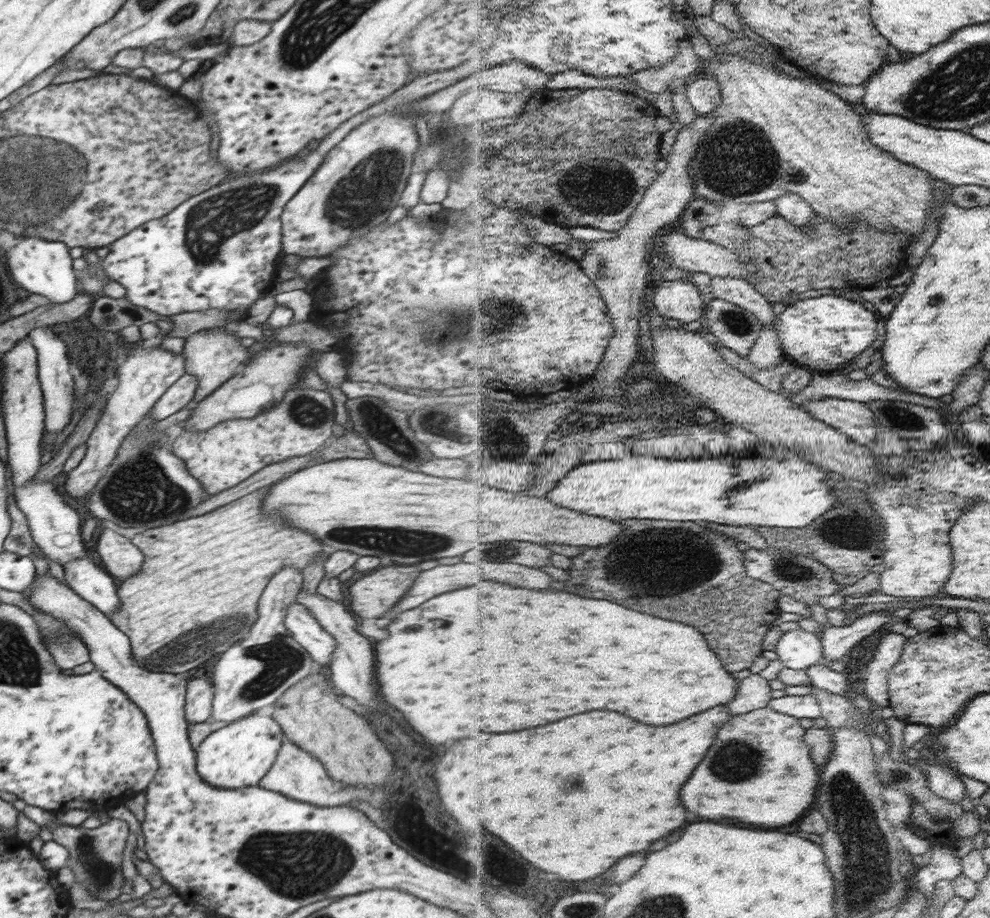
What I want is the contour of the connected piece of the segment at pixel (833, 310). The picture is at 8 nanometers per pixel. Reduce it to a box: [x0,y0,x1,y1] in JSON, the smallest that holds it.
[777,295,880,372]

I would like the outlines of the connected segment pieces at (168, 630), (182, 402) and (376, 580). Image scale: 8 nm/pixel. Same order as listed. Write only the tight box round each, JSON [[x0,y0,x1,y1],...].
[[109,488,330,674],[148,373,197,421],[348,566,416,628]]

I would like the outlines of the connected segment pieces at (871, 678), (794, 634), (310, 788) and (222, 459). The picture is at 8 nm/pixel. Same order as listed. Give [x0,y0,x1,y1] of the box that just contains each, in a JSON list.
[[865,632,908,707],[776,627,825,670],[258,742,346,807],[170,384,338,495]]

